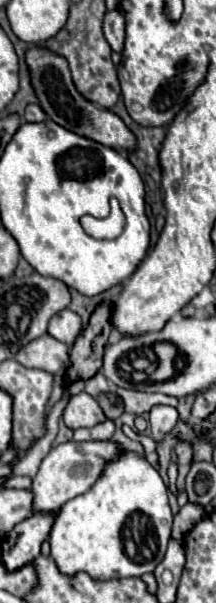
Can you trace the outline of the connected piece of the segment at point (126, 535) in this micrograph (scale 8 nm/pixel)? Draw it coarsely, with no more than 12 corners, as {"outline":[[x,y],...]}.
{"outline":[[121,450],[55,516],[51,558],[95,580],[153,572],[173,514]]}

